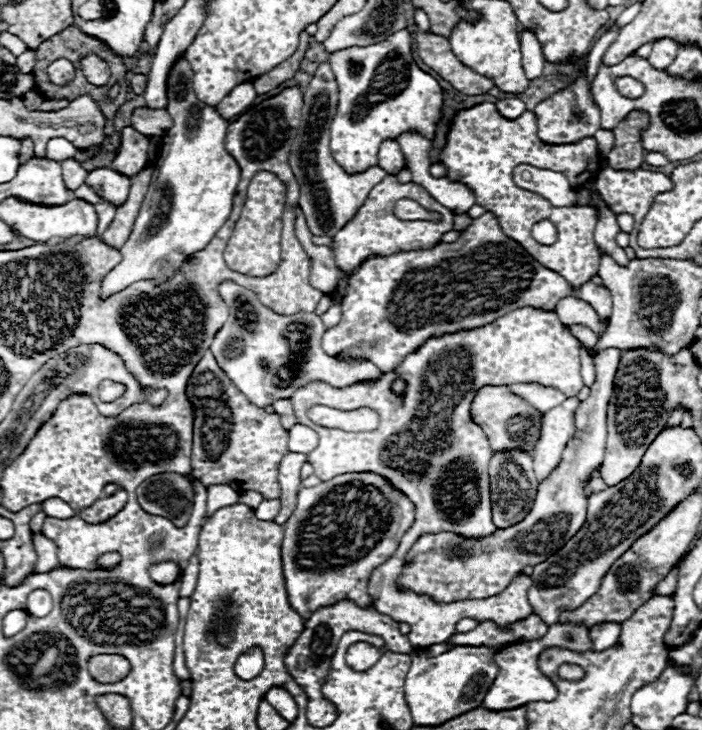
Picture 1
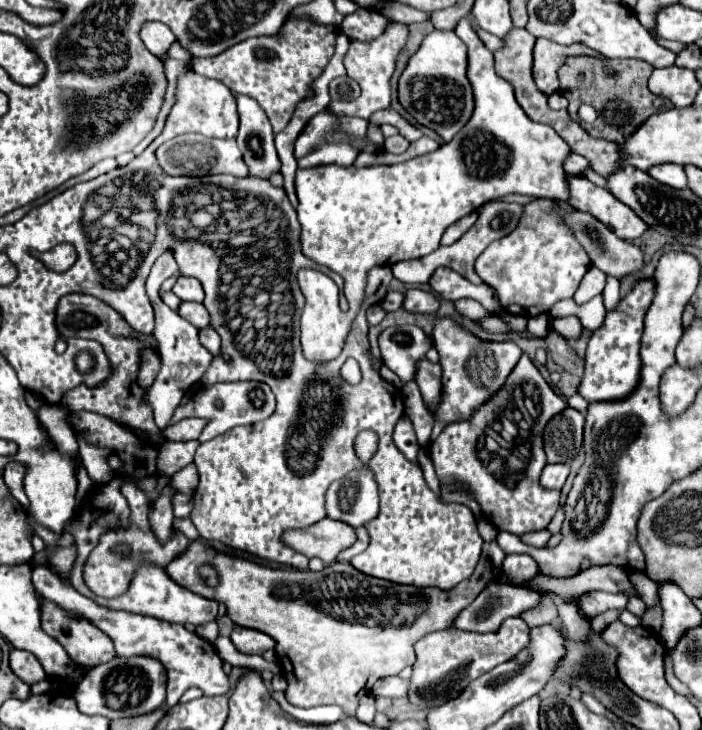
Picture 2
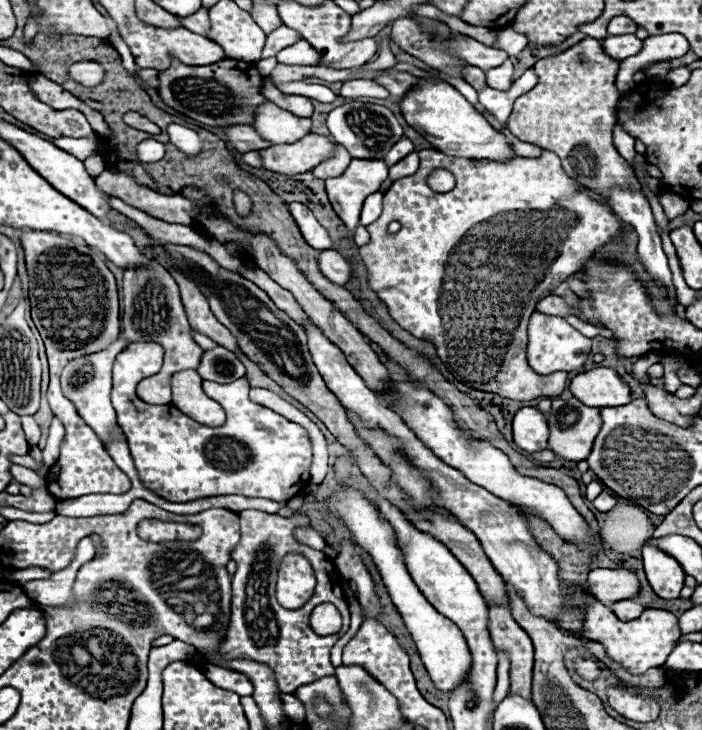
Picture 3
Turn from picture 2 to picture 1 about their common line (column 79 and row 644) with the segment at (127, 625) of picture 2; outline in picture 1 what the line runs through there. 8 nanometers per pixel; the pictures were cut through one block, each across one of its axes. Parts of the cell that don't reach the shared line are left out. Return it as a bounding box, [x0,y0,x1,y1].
[590,624,620,650]

